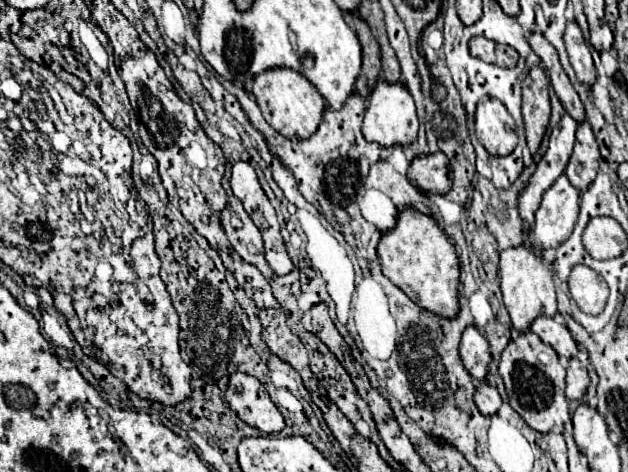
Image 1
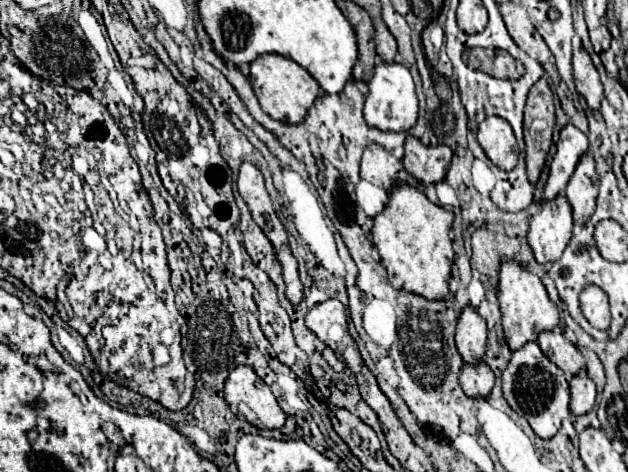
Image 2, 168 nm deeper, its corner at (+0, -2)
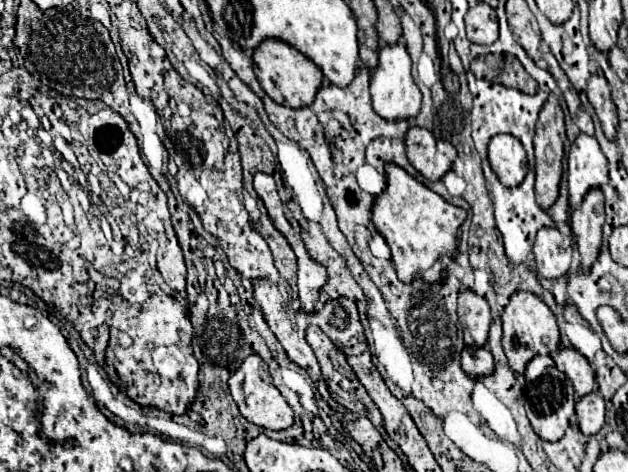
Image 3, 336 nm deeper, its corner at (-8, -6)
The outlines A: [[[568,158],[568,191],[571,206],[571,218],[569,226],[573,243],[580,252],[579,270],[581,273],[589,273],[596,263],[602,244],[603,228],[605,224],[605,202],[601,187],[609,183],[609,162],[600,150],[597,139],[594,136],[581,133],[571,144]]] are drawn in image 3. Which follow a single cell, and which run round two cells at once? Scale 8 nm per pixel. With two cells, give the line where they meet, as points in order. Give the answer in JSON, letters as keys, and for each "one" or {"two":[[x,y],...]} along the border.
{"A":{"two":[[600,188],[592,188],[579,206],[571,211]]}}

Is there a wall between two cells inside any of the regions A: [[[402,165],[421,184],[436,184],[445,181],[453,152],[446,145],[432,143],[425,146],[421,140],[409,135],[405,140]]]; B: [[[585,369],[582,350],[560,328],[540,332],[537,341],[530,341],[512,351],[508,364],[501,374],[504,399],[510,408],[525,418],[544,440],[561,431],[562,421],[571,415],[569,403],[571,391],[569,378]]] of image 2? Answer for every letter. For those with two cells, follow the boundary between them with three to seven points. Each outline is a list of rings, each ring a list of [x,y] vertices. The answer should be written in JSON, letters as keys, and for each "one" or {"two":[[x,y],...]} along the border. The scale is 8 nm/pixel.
{"A":"one","B":{"two":[[537,341],[539,349],[563,372],[567,379]]}}

